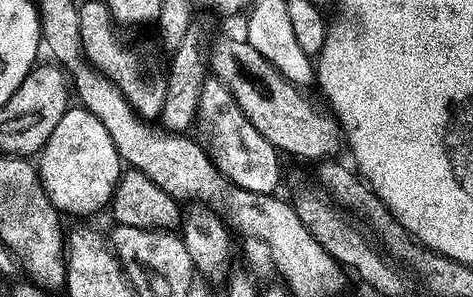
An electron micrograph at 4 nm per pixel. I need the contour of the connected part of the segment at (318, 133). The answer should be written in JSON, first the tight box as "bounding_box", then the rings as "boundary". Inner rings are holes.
{"bounding_box":[208,38,346,162],"boundary":[[[222,38],[208,52],[211,71],[229,89],[254,128],[281,153],[322,162],[337,159],[346,139],[341,124],[327,111],[315,108],[306,94],[286,78],[246,40]]]}

